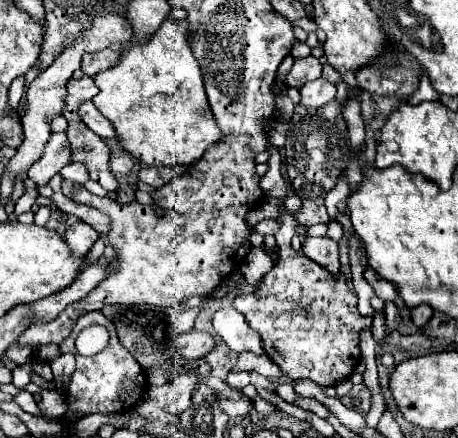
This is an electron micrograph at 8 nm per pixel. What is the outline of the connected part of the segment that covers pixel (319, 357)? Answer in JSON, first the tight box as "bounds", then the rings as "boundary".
{"bounds":[234,214,372,388],"boundary":[[[290,214],[278,216],[282,222],[280,230],[274,234],[276,244],[280,248],[280,258],[274,264],[274,268],[262,278],[262,284],[254,292],[242,292],[234,298],[234,308],[242,312],[248,320],[248,324],[260,332],[264,350],[270,356],[274,364],[280,366],[282,374],[286,374],[292,380],[300,378],[310,378],[322,388],[336,386],[338,382],[346,380],[354,368],[360,364],[360,332],[372,324],[370,316],[360,316],[356,304],[358,296],[348,290],[346,286],[346,276],[340,272],[338,276],[332,276],[326,268],[318,266],[309,258],[304,258],[304,254],[294,252],[290,248],[290,240],[294,236],[294,230],[298,222]]]}

